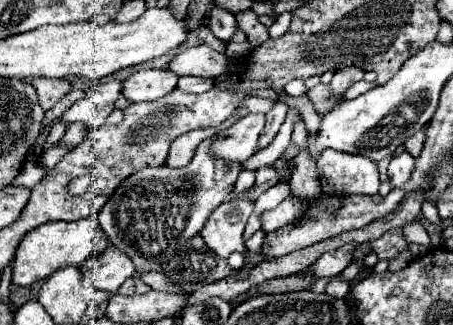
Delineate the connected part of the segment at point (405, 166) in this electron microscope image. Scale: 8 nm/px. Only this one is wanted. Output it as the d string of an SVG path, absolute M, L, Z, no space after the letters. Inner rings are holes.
M399 153L391 157L389 163L389 181L393 187L401 187L411 179L411 173L415 169L415 157L411 153Z

